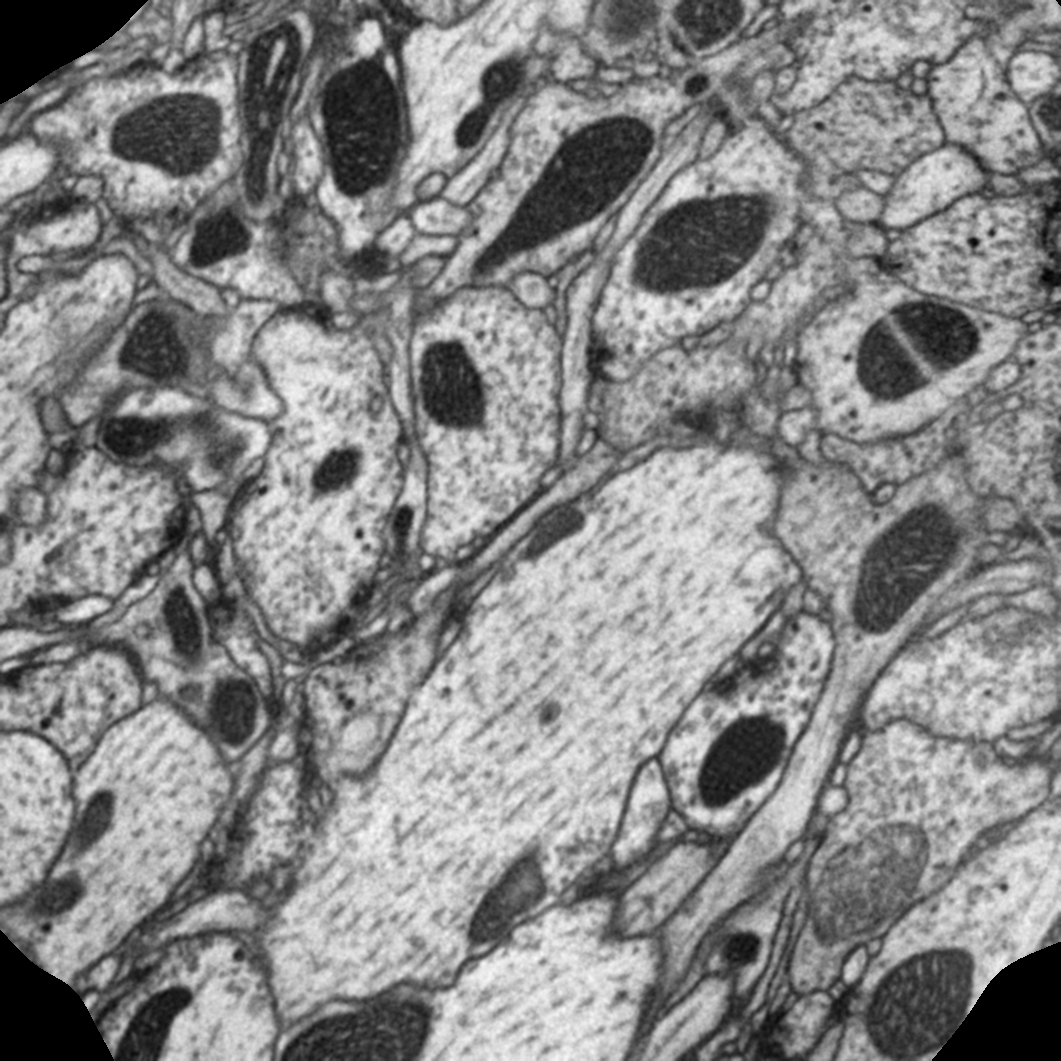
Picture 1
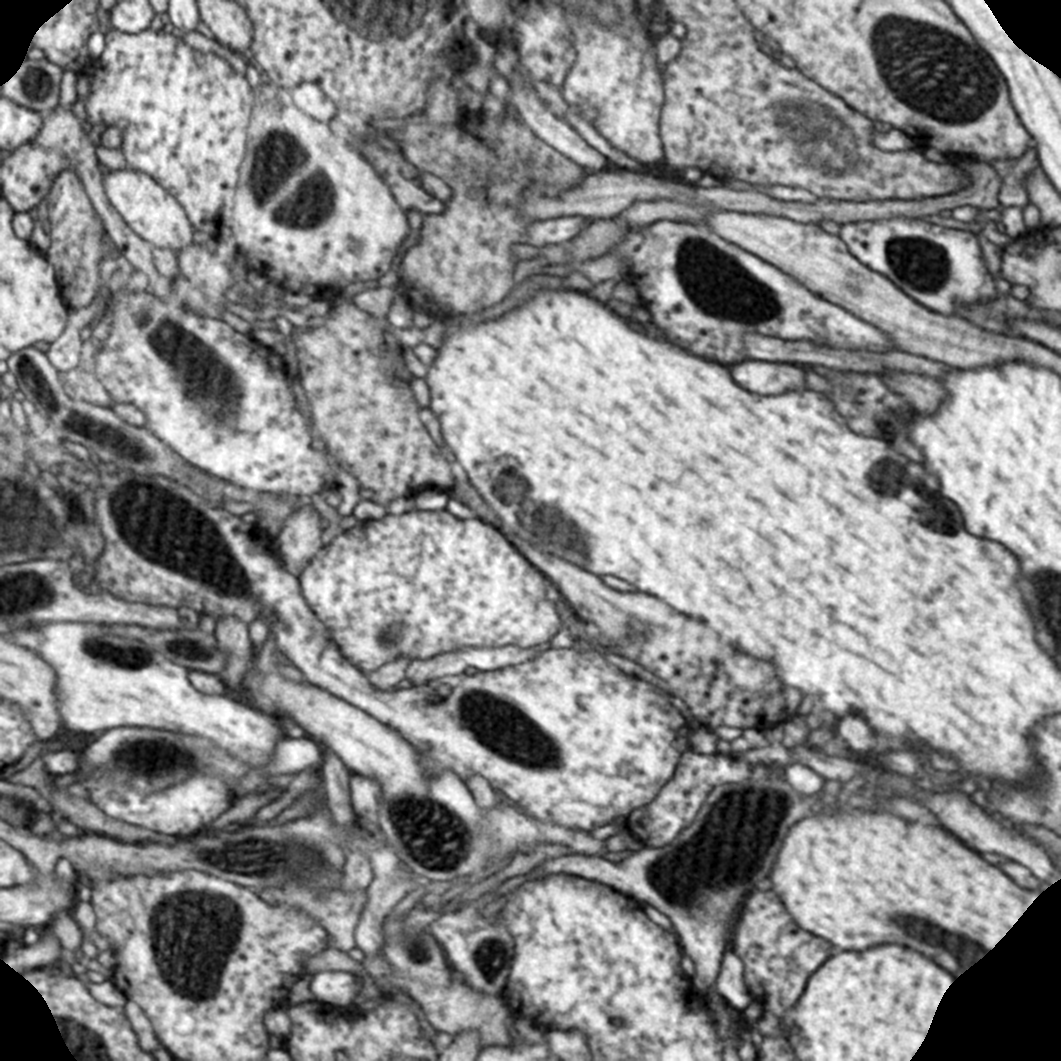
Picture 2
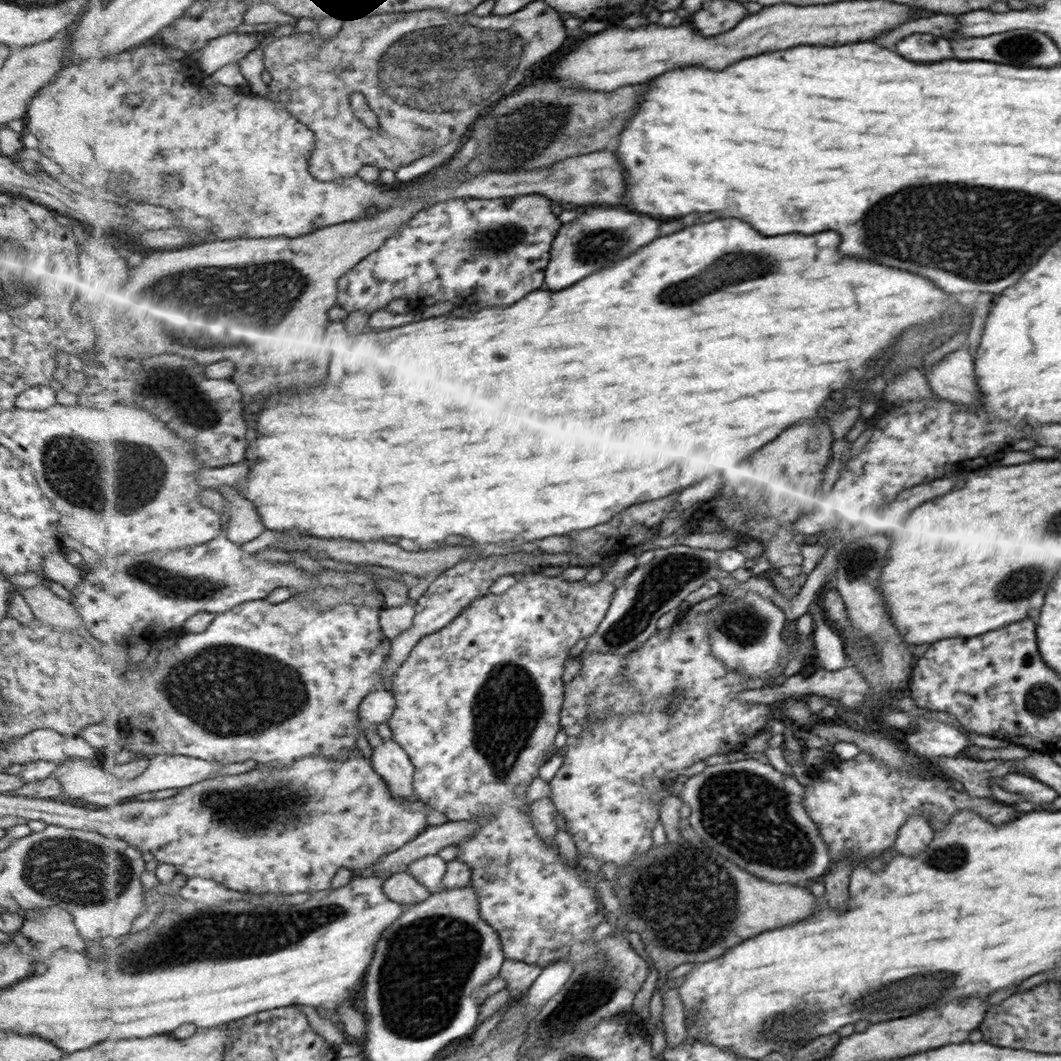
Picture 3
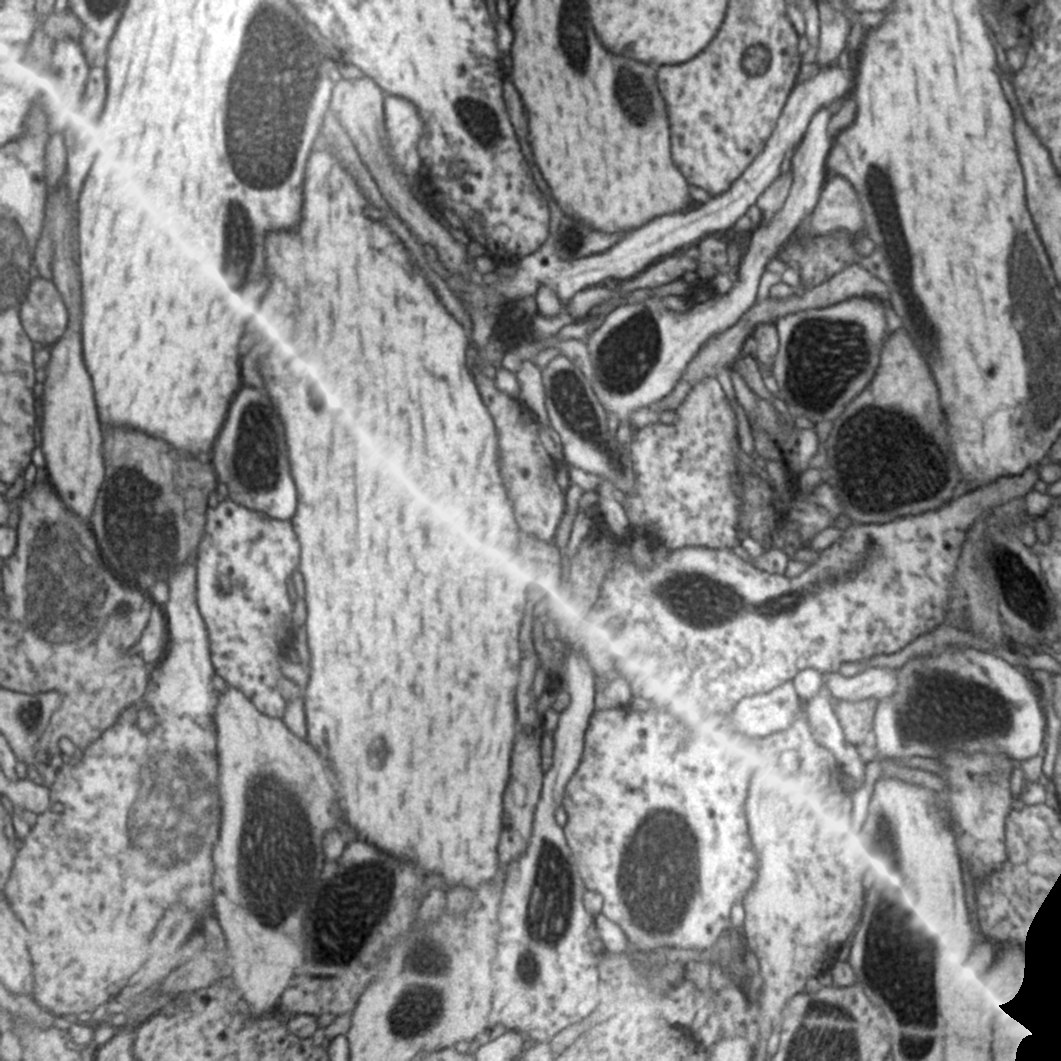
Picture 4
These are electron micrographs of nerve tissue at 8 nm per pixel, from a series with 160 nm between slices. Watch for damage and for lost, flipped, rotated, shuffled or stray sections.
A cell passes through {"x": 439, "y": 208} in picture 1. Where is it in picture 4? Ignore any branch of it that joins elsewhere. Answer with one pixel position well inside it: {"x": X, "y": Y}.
{"x": 875, "y": 680}

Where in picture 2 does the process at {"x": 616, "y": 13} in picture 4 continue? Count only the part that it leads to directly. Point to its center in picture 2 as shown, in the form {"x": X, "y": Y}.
{"x": 891, "y": 1030}

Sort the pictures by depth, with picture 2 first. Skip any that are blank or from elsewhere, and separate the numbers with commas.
2, 1, 3, 4

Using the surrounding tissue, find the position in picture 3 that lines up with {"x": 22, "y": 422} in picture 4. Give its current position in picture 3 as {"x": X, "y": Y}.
{"x": 608, "y": 8}

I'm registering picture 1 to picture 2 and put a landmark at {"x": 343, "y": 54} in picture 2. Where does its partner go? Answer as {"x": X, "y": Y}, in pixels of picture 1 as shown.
{"x": 1030, "y": 419}

